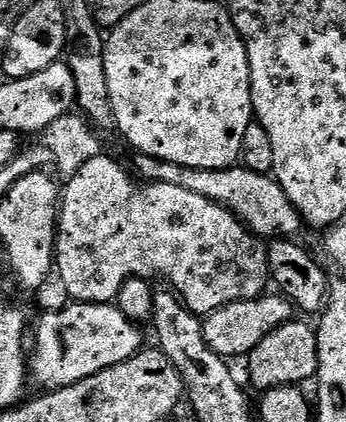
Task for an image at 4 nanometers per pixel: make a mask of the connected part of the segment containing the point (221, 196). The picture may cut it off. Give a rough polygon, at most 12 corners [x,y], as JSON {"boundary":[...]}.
{"boundary":[[137,152],[135,172],[204,195],[255,236],[304,222],[273,176],[186,168]]}

